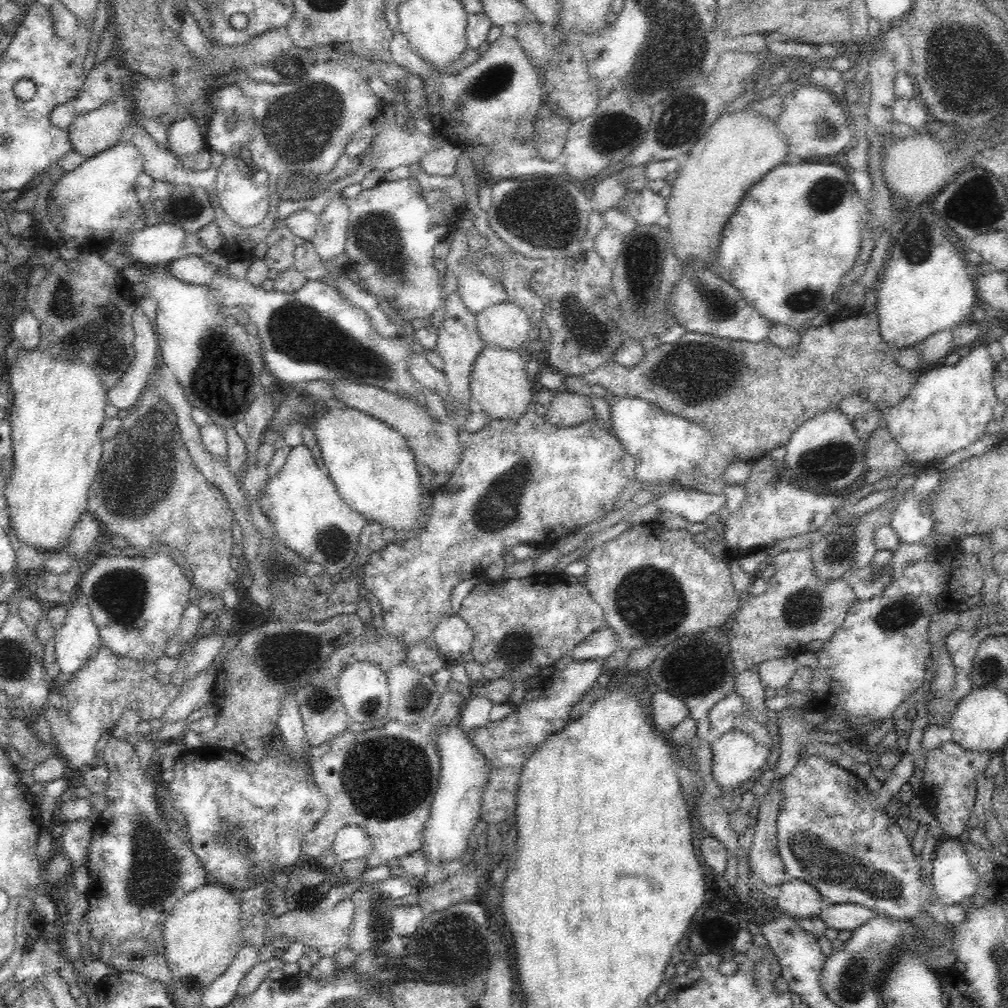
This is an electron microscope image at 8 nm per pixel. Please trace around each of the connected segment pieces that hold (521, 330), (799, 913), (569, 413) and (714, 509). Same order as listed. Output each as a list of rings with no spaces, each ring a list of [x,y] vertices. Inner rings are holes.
[[[507,300],[480,311],[478,332],[488,348],[522,351],[532,328],[523,308]]]
[[[791,878],[780,886],[775,903],[783,914],[796,919],[818,917],[825,906],[819,892],[811,884]]]
[[[565,388],[555,393],[548,405],[547,420],[557,426],[577,426],[594,419],[593,396],[582,395]]]
[[[675,488],[664,495],[653,496],[653,501],[664,511],[674,512],[691,523],[703,522],[710,514],[719,513],[725,504],[723,491],[697,491]]]

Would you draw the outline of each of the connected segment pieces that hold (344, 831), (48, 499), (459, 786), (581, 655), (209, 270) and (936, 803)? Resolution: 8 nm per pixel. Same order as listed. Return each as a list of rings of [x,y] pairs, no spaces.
[[[350,825],[341,828],[334,837],[331,851],[335,854],[335,862],[342,864],[349,862],[355,858],[365,858],[371,851],[371,844],[369,843],[368,835],[359,826]]]
[[[37,348],[32,352],[20,349],[17,358],[11,362],[8,376],[9,392],[14,395],[7,416],[11,425],[13,467],[3,493],[10,524],[20,542],[36,547],[43,553],[45,550],[65,550],[68,536],[87,511],[88,490],[97,475],[103,451],[99,433],[106,418],[106,392],[89,366],[84,366],[79,360],[56,360],[55,356]]]
[[[460,726],[441,729],[436,736],[436,747],[441,755],[438,788],[434,795],[431,809],[424,823],[421,853],[430,866],[449,863],[466,852],[468,837],[481,818],[481,804],[484,787],[487,785],[488,761],[480,751],[472,746],[466,733]]]
[[[606,626],[605,629],[592,632],[592,635],[584,638],[584,641],[580,642],[569,656],[576,661],[594,660],[594,658],[605,660],[618,648],[616,633]]]
[[[186,255],[168,266],[168,274],[188,284],[208,286],[217,267],[206,262],[202,256]]]
[[[954,741],[942,743],[938,748],[926,752],[926,766],[922,774],[920,798],[926,808],[940,823],[942,832],[956,839],[964,834],[970,811],[976,798],[976,780],[985,772],[992,754],[990,752],[965,753]]]

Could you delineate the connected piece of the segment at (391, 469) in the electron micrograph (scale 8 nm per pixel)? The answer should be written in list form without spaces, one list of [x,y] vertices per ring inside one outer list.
[[[334,408],[325,412],[316,423],[316,442],[322,450],[322,458],[328,466],[327,473],[334,483],[340,498],[369,522],[376,522],[390,527],[396,532],[410,530],[420,518],[422,487],[420,471],[412,449],[404,436],[388,427],[383,421],[368,416],[365,412],[356,412],[352,408]]]

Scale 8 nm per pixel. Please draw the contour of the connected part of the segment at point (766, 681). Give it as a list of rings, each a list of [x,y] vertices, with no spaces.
[[[780,656],[757,665],[756,672],[765,689],[777,691],[789,685],[798,667],[794,656]]]

